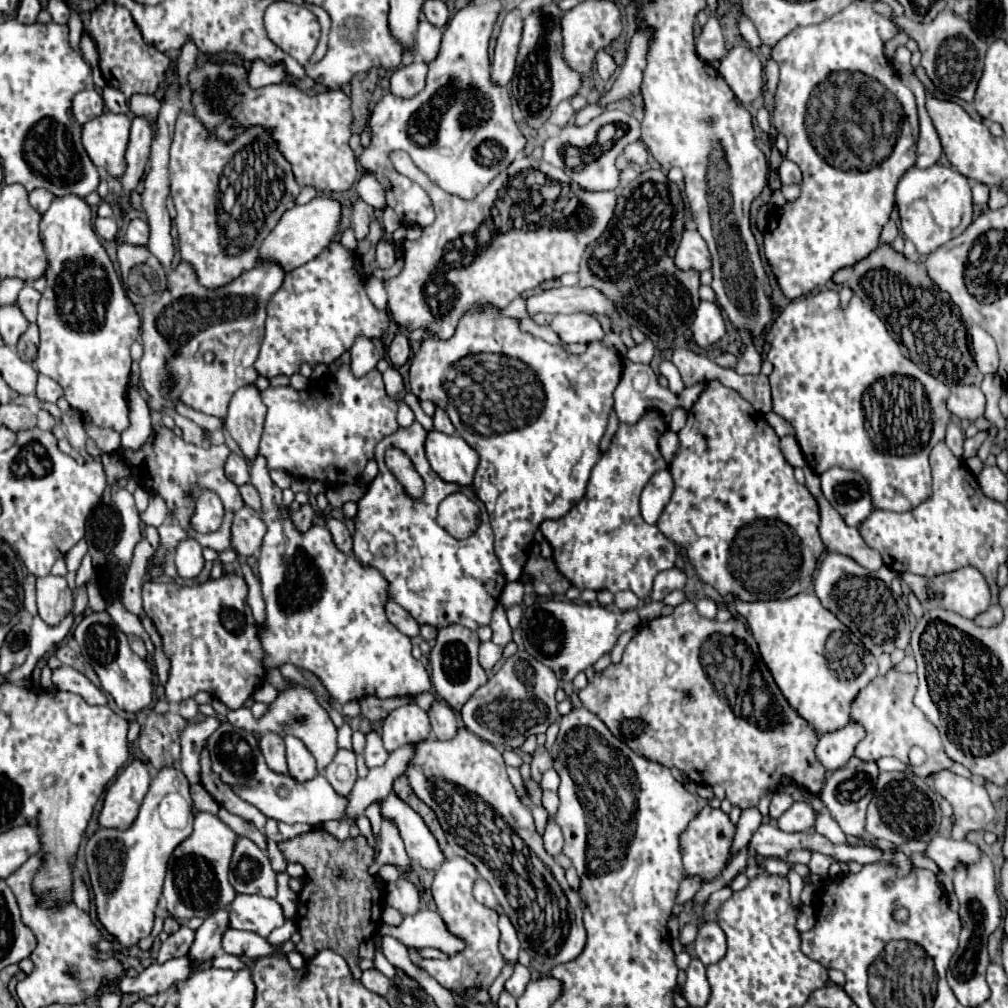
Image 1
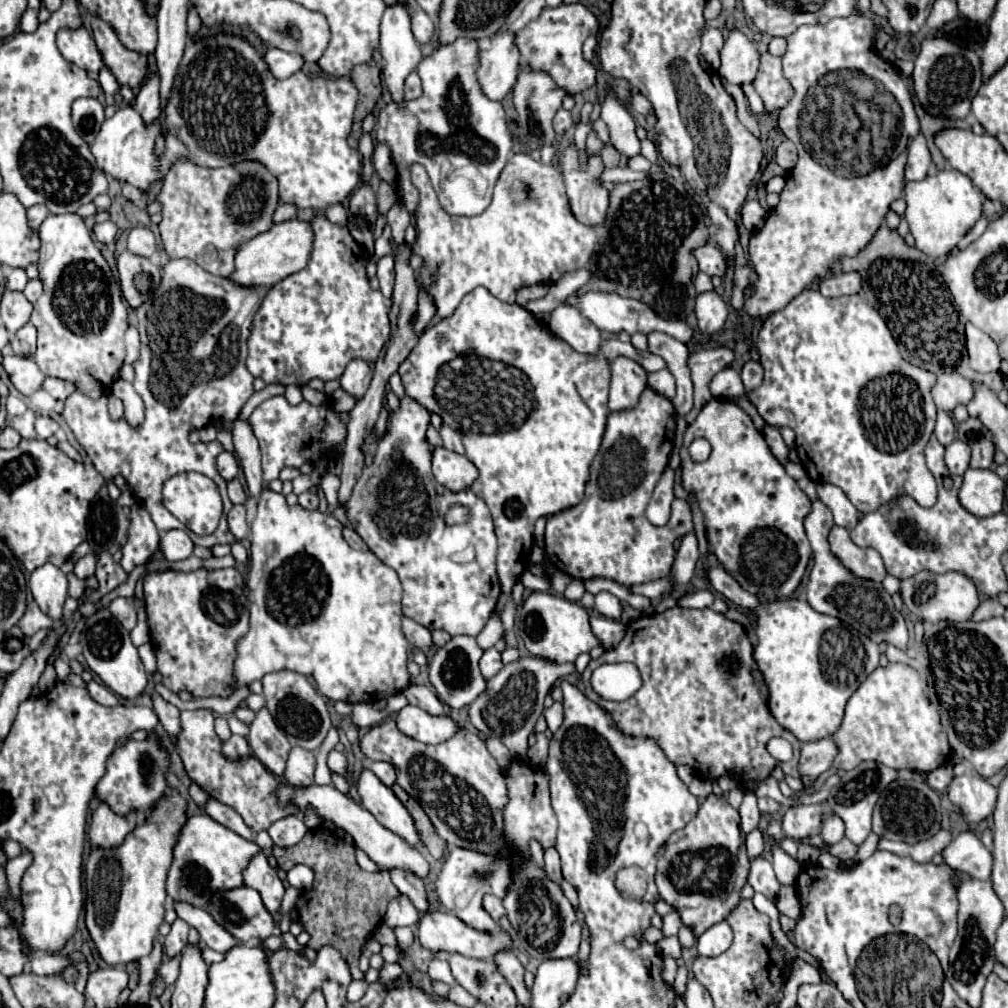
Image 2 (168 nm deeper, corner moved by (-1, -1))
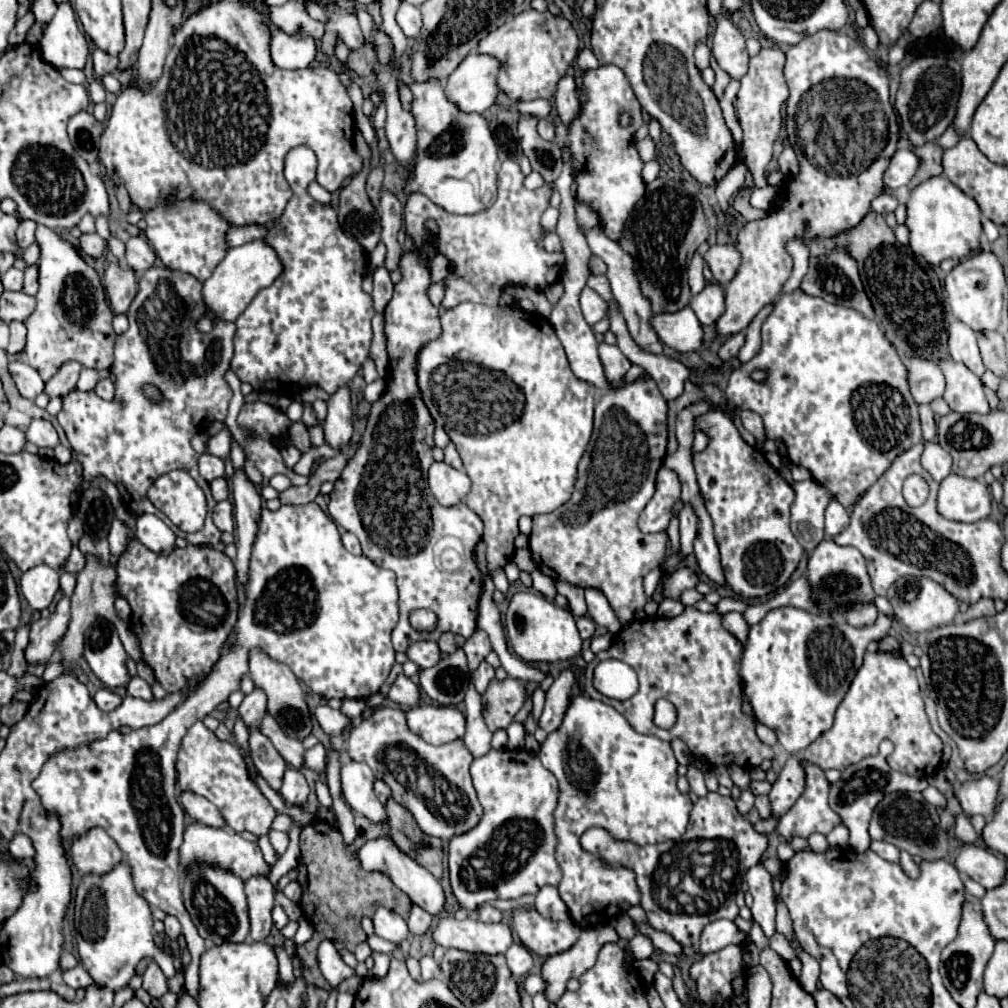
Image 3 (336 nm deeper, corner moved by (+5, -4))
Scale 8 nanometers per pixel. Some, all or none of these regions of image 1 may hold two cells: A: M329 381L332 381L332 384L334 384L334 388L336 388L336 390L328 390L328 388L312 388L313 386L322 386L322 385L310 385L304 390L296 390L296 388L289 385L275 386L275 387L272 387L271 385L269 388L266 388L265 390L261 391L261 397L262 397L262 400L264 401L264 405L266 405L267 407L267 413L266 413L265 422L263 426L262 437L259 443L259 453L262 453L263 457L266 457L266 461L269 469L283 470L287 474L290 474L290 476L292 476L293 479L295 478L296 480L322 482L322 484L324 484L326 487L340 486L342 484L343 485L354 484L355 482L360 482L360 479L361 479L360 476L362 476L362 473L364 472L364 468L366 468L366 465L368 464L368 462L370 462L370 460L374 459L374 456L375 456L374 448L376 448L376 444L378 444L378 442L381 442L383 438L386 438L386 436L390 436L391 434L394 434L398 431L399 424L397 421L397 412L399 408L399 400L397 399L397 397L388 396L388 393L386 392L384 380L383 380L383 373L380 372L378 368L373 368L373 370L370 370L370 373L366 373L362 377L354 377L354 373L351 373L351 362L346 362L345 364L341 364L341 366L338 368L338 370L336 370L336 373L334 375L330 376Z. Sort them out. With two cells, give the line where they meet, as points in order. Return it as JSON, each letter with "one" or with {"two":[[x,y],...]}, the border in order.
{"A":"one"}

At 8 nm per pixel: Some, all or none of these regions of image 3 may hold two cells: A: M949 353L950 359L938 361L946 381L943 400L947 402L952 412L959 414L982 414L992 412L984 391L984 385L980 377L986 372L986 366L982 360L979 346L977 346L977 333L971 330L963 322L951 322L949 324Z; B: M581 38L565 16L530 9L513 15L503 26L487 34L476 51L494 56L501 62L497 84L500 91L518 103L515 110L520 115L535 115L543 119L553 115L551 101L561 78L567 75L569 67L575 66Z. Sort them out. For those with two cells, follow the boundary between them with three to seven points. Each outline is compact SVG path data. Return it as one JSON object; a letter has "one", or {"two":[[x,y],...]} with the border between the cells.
{"A":{"two":[[950,359],[952,358],[966,365],[979,377]]},"B":{"two":[[551,100],[537,97],[535,99],[520,99],[516,101]]}}

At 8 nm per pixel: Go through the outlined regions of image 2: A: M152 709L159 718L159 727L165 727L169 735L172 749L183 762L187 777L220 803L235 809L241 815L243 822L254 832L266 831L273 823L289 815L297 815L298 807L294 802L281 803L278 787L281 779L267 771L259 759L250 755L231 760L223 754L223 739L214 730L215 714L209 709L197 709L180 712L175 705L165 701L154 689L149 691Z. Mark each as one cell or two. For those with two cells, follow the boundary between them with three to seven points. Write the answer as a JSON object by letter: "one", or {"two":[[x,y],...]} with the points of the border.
{"A":{"two":[[180,712],[180,731],[173,743]]}}

